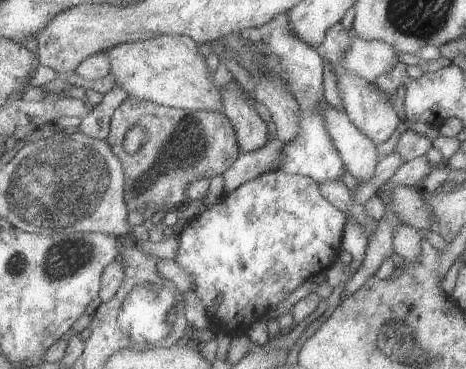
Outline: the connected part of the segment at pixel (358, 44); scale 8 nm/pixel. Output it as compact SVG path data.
M352 34L351 44L343 53L341 66L360 79L372 81L389 72L399 61L398 50L381 41L366 41Z

